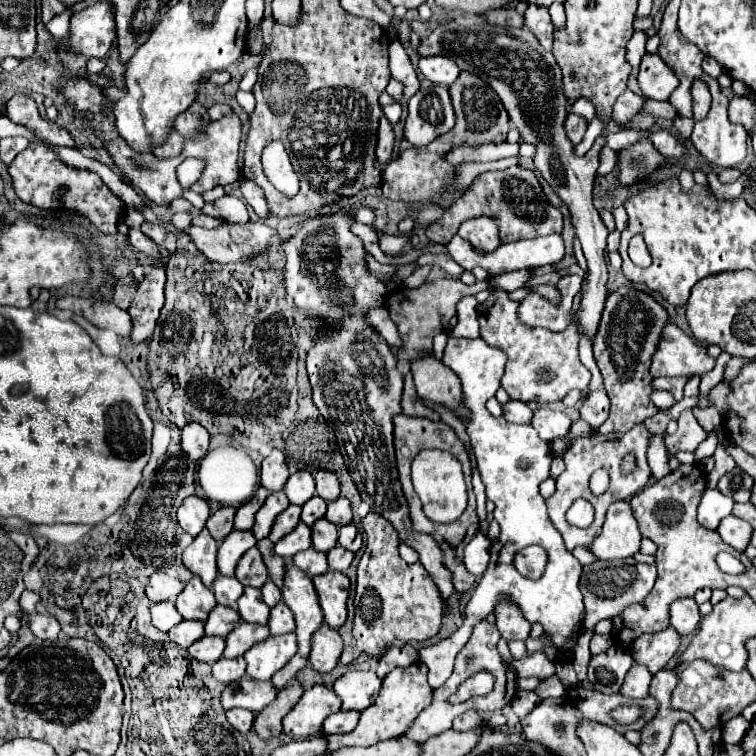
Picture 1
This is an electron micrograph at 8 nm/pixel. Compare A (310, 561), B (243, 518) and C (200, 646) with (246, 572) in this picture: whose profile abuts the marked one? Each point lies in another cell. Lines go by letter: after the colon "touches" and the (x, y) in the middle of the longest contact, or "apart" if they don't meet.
A: apart
B: apart
C: apart

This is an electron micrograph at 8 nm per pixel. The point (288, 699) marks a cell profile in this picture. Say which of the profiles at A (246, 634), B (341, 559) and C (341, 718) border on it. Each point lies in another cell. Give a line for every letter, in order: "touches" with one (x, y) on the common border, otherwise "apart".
A: apart
B: apart
C: apart

